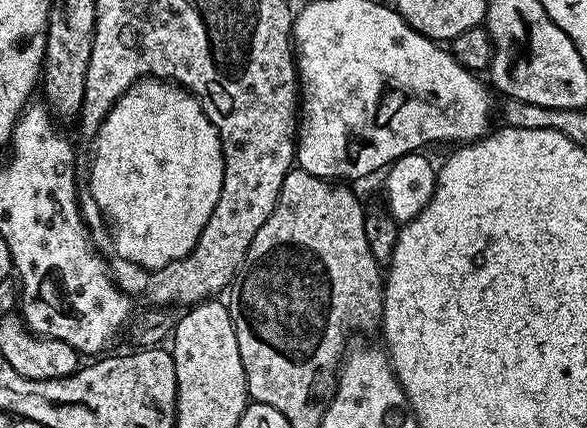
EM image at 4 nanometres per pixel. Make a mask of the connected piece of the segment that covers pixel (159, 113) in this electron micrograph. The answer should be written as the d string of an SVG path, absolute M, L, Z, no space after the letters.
M140 78L116 100L113 108L104 116L101 128L96 132L90 150L91 171L87 174L87 182L91 185L90 201L99 207L99 211L103 213L103 217L107 220L114 253L133 264L145 267L146 270L165 268L165 264L181 260L186 254L191 253L205 228L205 224L209 224L209 216L213 216L213 208L217 206L217 200L221 196L221 184L223 183L223 149L221 148L219 133L209 120L209 116L205 116L205 112L196 100L195 95L190 90L185 90L182 86L177 86L175 83L162 78Z

